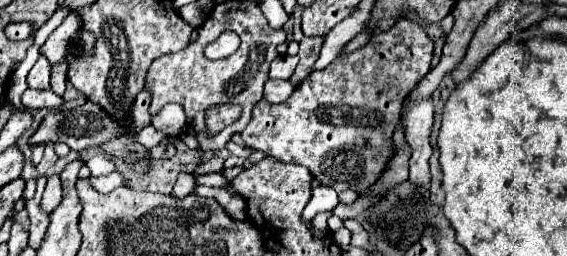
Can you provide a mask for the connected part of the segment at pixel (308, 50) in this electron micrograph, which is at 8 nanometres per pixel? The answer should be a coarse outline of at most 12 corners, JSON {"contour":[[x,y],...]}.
{"contour":[[303,38],[299,42],[299,64],[291,76],[297,86],[311,74],[323,38]]}

